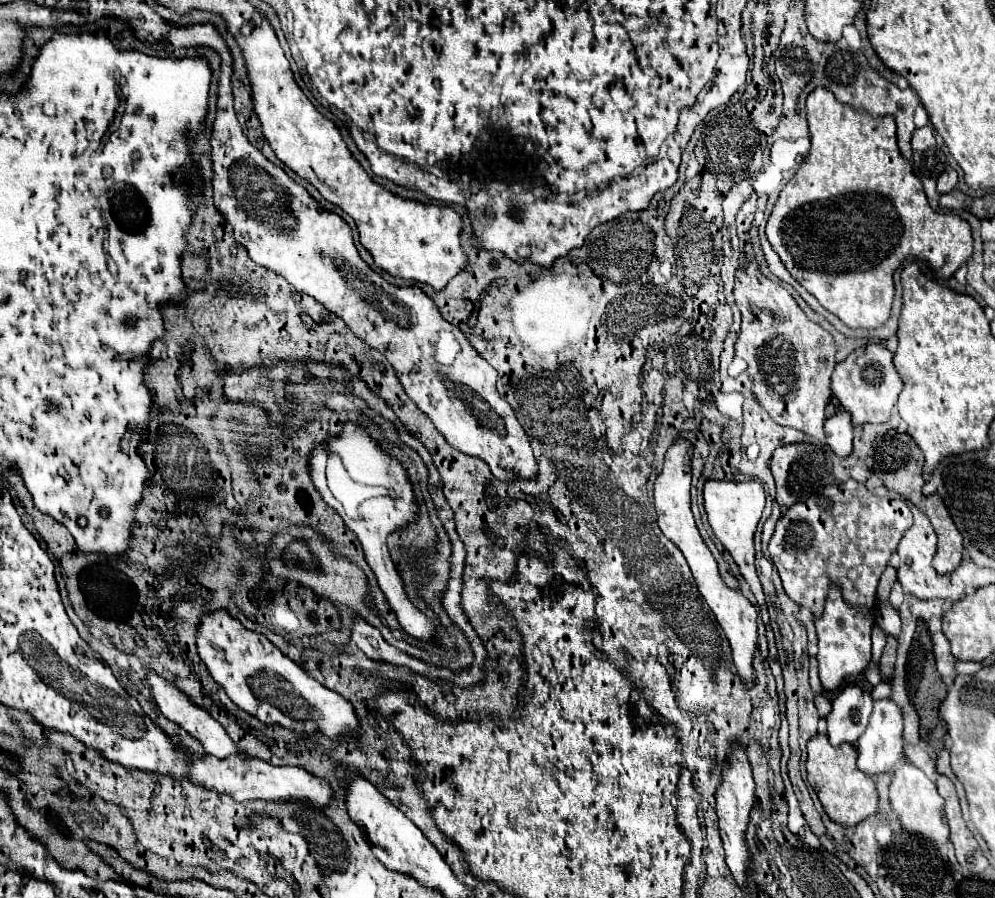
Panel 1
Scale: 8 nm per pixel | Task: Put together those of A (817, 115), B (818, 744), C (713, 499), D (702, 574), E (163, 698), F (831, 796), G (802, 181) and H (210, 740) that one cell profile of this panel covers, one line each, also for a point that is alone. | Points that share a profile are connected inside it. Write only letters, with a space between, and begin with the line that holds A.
A G
B F
C
D
E H

